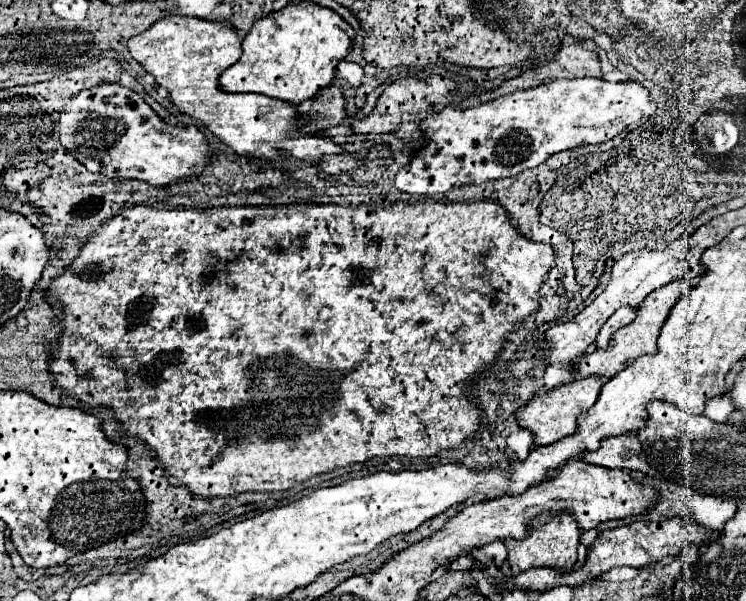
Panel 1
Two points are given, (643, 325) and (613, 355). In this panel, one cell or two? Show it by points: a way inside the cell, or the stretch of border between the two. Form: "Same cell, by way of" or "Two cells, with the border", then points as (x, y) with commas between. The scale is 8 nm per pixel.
Same cell, by way of (629, 339)

